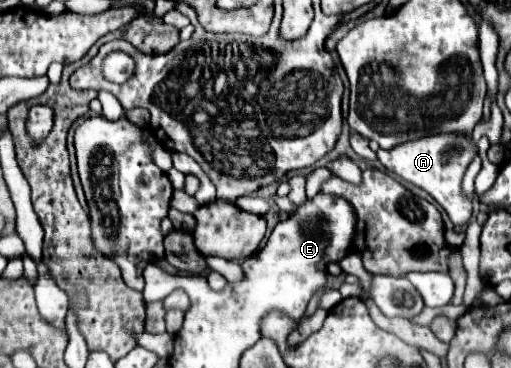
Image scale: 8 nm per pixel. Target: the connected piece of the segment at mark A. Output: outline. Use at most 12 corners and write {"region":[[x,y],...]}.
{"region":[[431,134],[379,150],[389,172],[429,192],[455,226],[473,206],[461,180],[471,134]]}

